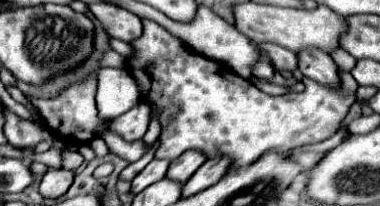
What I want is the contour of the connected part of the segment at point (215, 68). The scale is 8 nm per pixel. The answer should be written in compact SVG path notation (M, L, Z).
M141 19L141 21L143 21L141 37L129 43L133 53L127 59L127 71L139 85L141 99L151 107L151 117L157 117L161 123L161 135L159 135L159 147L155 151L155 159L173 161L187 149L201 149L207 157L227 155L229 159L233 159L231 169L245 167L251 165L255 159L259 159L263 153L273 149L283 153L293 147L325 141L337 131L341 119L355 103L355 91L359 85L349 71L339 71L341 85L337 89L331 89L327 85L303 77L305 91L271 97L261 93L249 79L243 79L235 71L231 71L229 65L193 51L181 39L173 37L167 29L163 29L159 23L151 19Z

